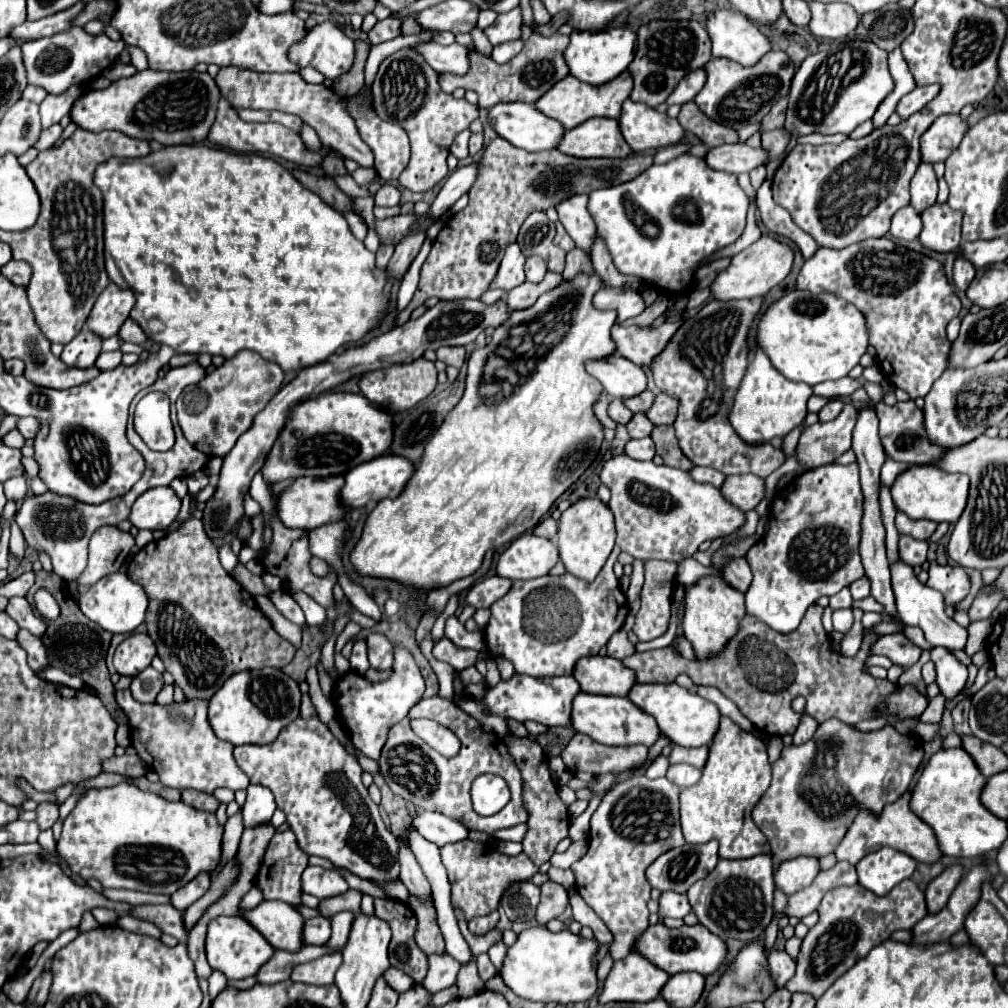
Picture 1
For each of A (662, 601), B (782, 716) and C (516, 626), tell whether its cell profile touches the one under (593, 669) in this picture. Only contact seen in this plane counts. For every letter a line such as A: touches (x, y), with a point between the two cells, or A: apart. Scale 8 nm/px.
A: apart
B: touches (629, 669)
C: touches (581, 658)

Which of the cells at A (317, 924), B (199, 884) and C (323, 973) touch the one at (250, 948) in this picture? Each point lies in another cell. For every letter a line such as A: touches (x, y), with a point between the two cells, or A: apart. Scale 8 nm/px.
A: apart
B: apart
C: apart

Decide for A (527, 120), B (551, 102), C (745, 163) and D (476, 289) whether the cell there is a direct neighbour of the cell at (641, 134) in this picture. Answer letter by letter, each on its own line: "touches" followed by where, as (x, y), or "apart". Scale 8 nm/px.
A: apart
B: touches (621, 108)
C: apart
D: touches (643, 151)

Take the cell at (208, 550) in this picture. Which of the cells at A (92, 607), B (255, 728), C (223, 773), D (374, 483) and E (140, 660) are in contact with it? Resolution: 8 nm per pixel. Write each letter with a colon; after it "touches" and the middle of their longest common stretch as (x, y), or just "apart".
A: touches (143, 589)
B: touches (242, 671)
C: touches (196, 699)
D: apart
E: touches (153, 642)

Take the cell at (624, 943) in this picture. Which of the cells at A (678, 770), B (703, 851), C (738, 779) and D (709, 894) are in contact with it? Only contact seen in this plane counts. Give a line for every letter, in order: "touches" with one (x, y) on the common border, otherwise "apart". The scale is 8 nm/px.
A: touches (673, 782)
B: touches (655, 859)
C: touches (679, 817)
D: apart

